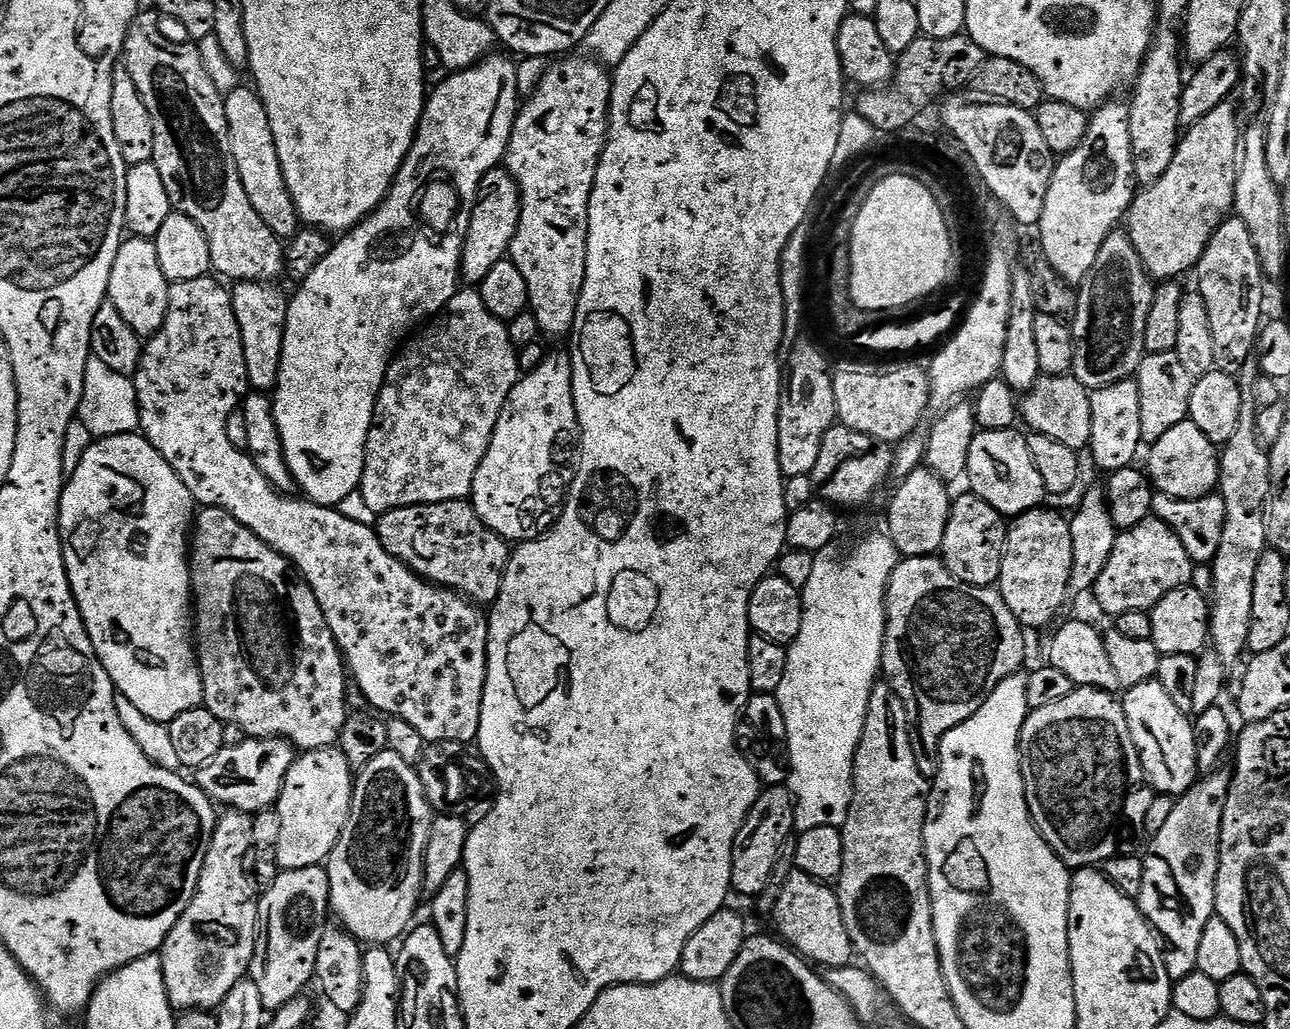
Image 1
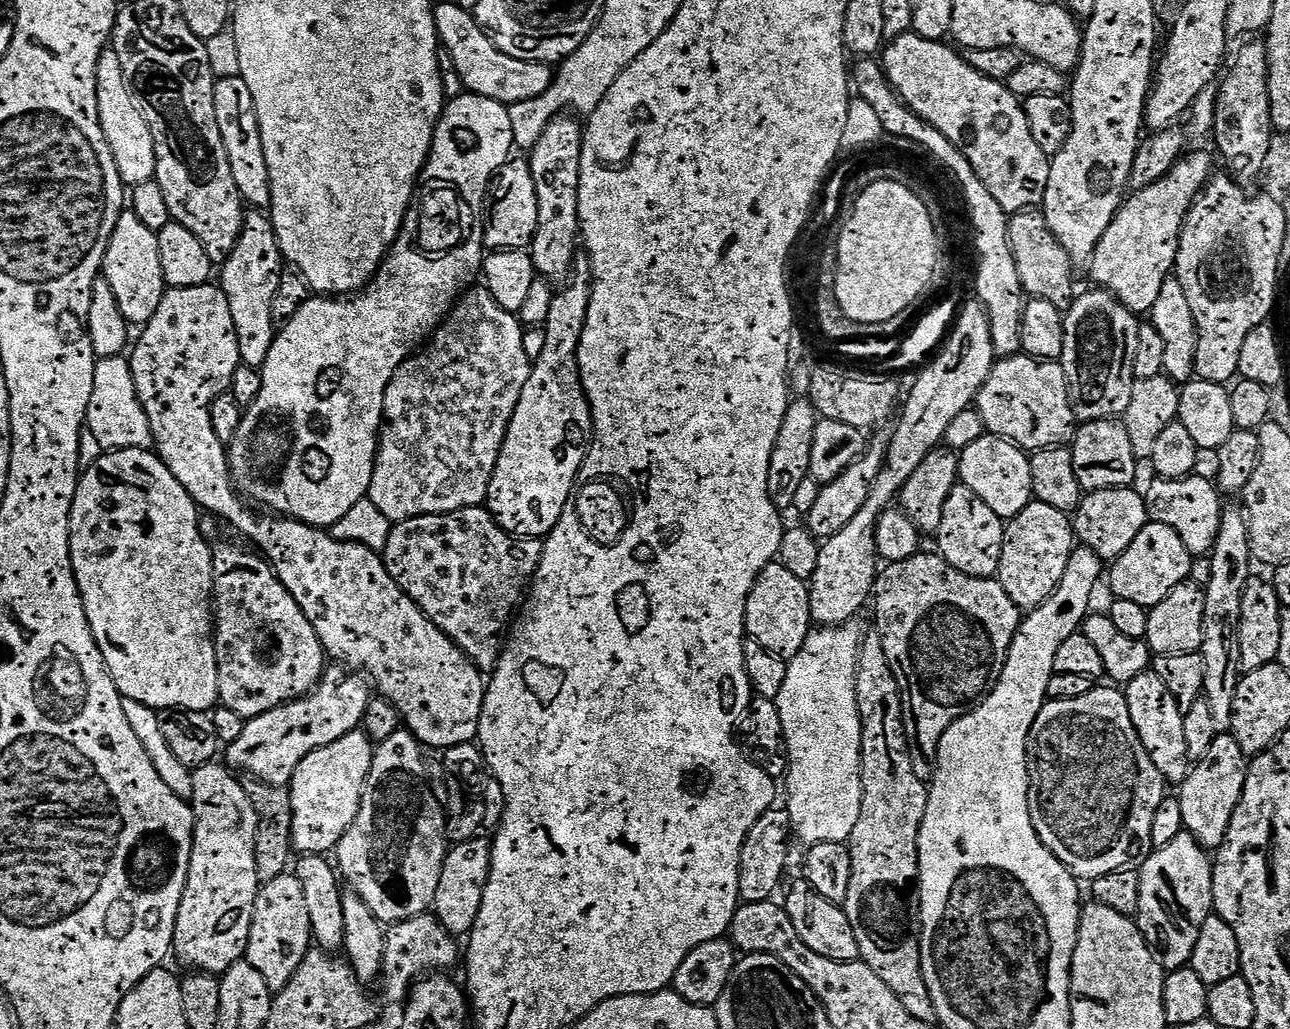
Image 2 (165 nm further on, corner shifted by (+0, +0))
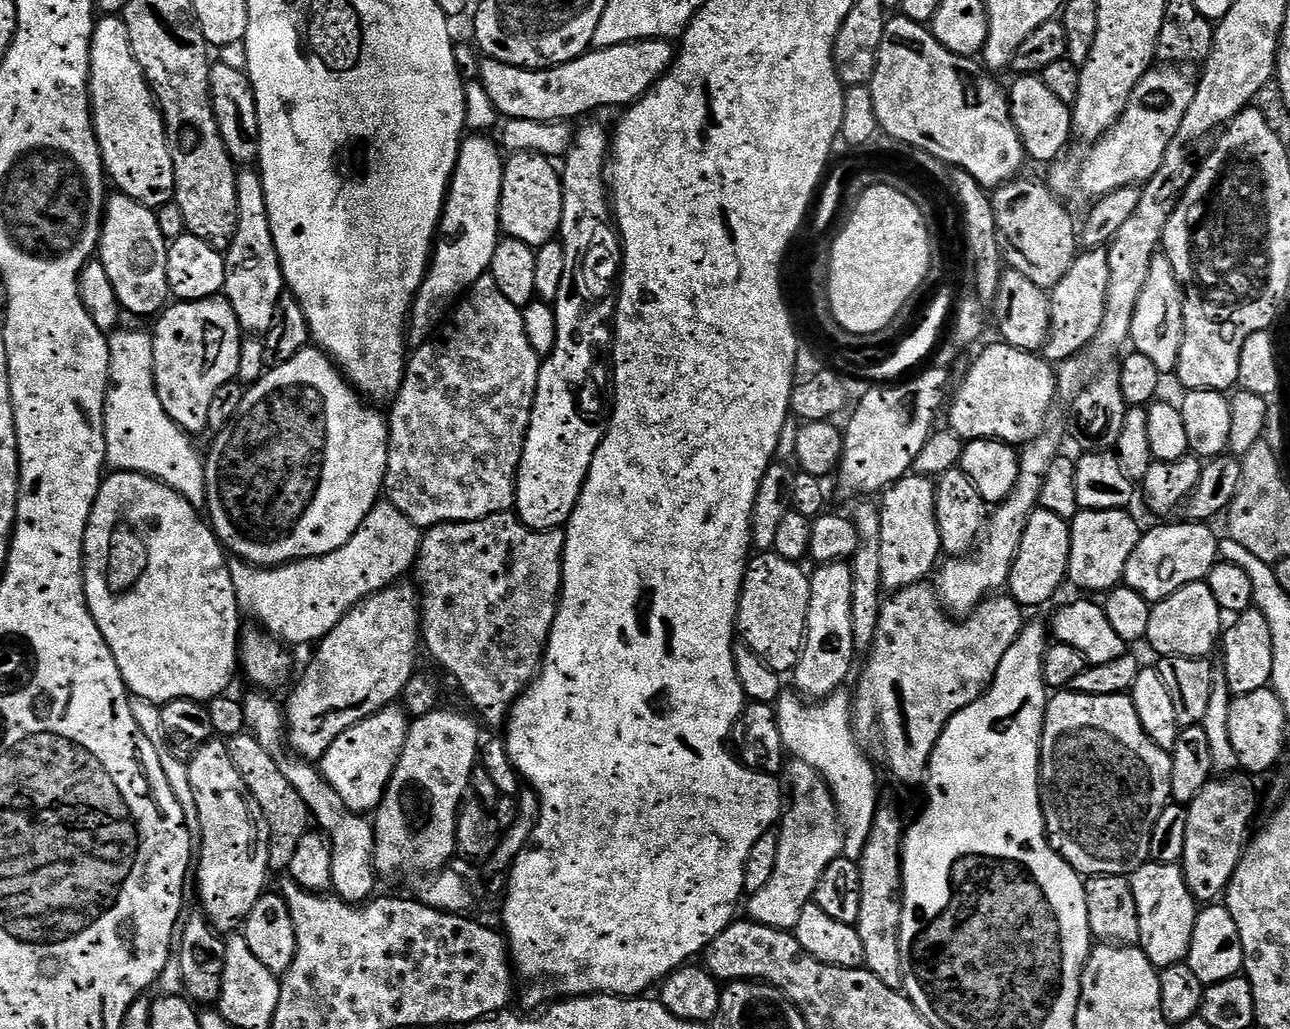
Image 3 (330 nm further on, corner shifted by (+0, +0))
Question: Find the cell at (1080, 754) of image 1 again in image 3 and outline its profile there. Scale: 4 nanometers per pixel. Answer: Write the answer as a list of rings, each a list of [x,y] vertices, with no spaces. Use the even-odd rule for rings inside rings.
[[[1060,690],[1049,699],[1048,709],[1044,712],[1044,725],[1042,726],[1042,738],[1040,739],[1040,808],[1044,811],[1044,830],[1048,833],[1048,840],[1052,843],[1053,850],[1075,872],[1079,872],[1081,877],[1101,876],[1102,874],[1128,876],[1142,867],[1148,860],[1152,821],[1158,818],[1158,814],[1162,814],[1171,787],[1172,757],[1155,744],[1146,734],[1146,730],[1142,730],[1142,722],[1138,718],[1138,710],[1134,710],[1131,695],[1087,696],[1081,692]]]

